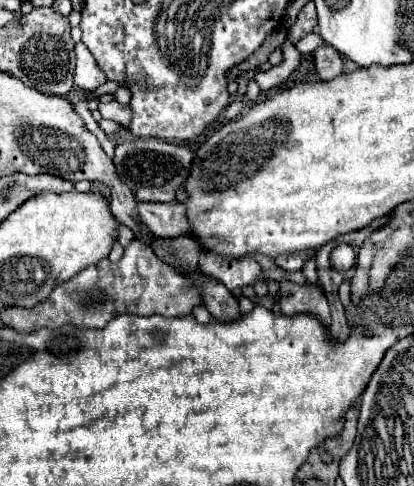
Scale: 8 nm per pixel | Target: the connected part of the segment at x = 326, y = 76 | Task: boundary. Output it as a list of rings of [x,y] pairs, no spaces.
[[[322,44],[320,48],[314,50],[314,64],[322,80],[332,80],[344,74],[344,58],[328,44]]]

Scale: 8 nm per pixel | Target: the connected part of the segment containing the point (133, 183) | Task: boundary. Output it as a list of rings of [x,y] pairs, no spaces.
[[[134,138],[116,146],[114,164],[120,166],[120,178],[134,192],[136,202],[174,202],[176,188],[182,186],[190,174],[192,156],[192,150],[186,146],[154,138]]]

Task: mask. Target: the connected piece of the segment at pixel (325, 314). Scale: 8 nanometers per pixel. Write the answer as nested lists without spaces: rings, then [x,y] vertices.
[[[280,280],[280,300],[282,314],[314,314],[326,326],[330,324],[330,308],[326,294],[318,284],[296,284],[290,280]]]

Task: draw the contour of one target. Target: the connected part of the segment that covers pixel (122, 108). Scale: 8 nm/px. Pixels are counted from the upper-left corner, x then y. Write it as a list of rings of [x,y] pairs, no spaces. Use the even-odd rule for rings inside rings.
[[[120,102],[100,104],[100,114],[106,120],[118,122],[122,128],[128,128],[130,122],[132,122],[132,108],[128,104],[120,104]]]

